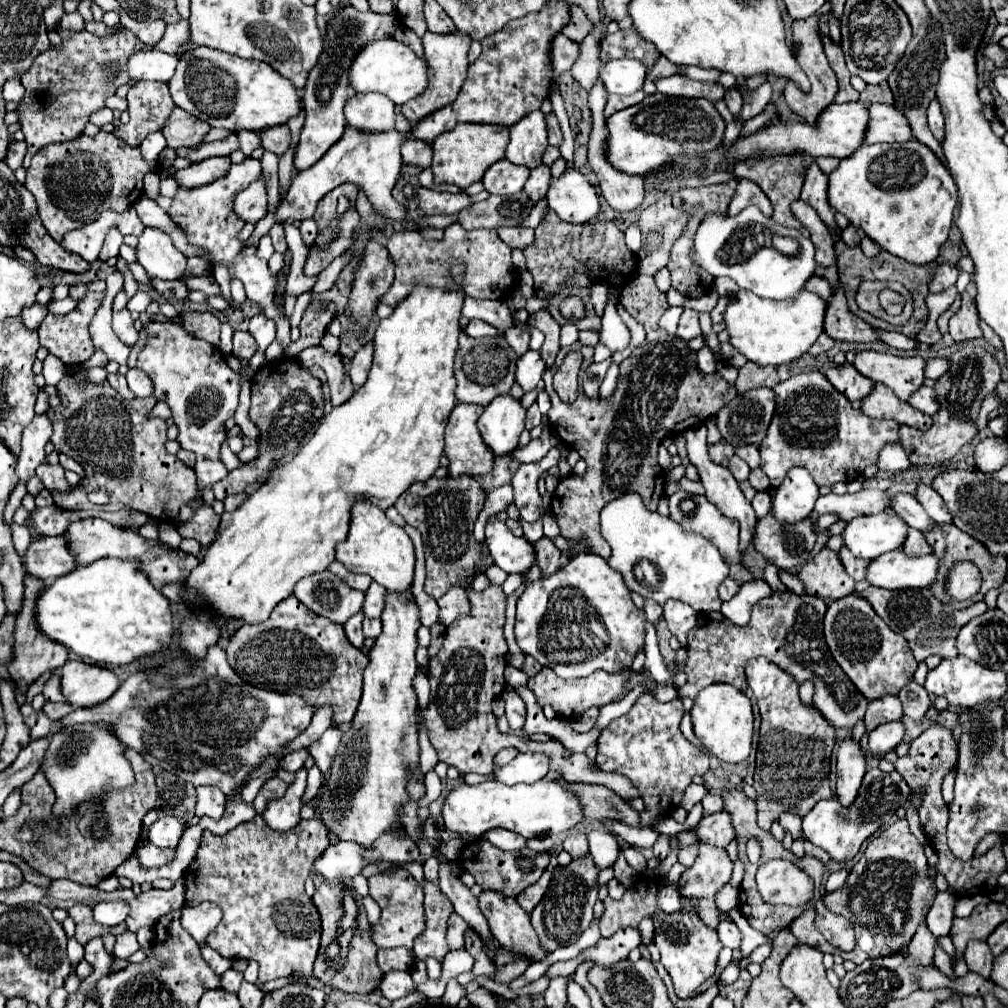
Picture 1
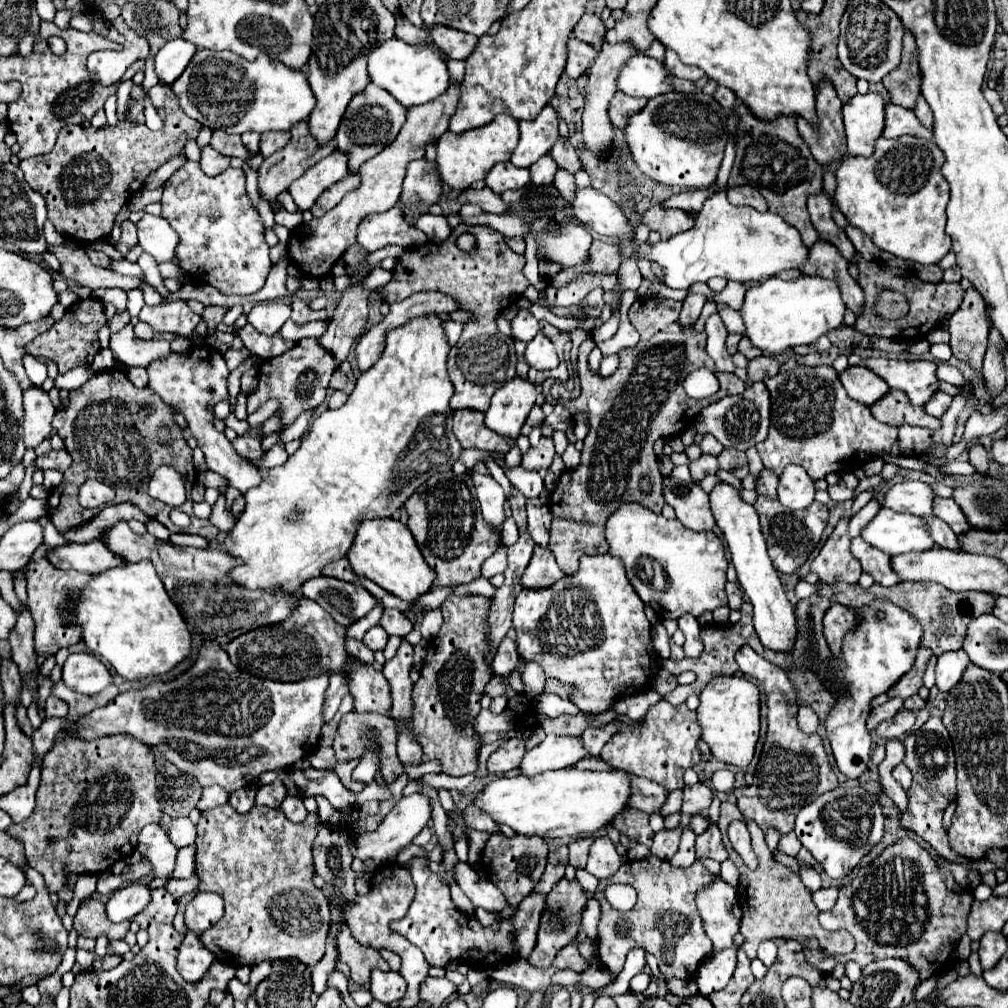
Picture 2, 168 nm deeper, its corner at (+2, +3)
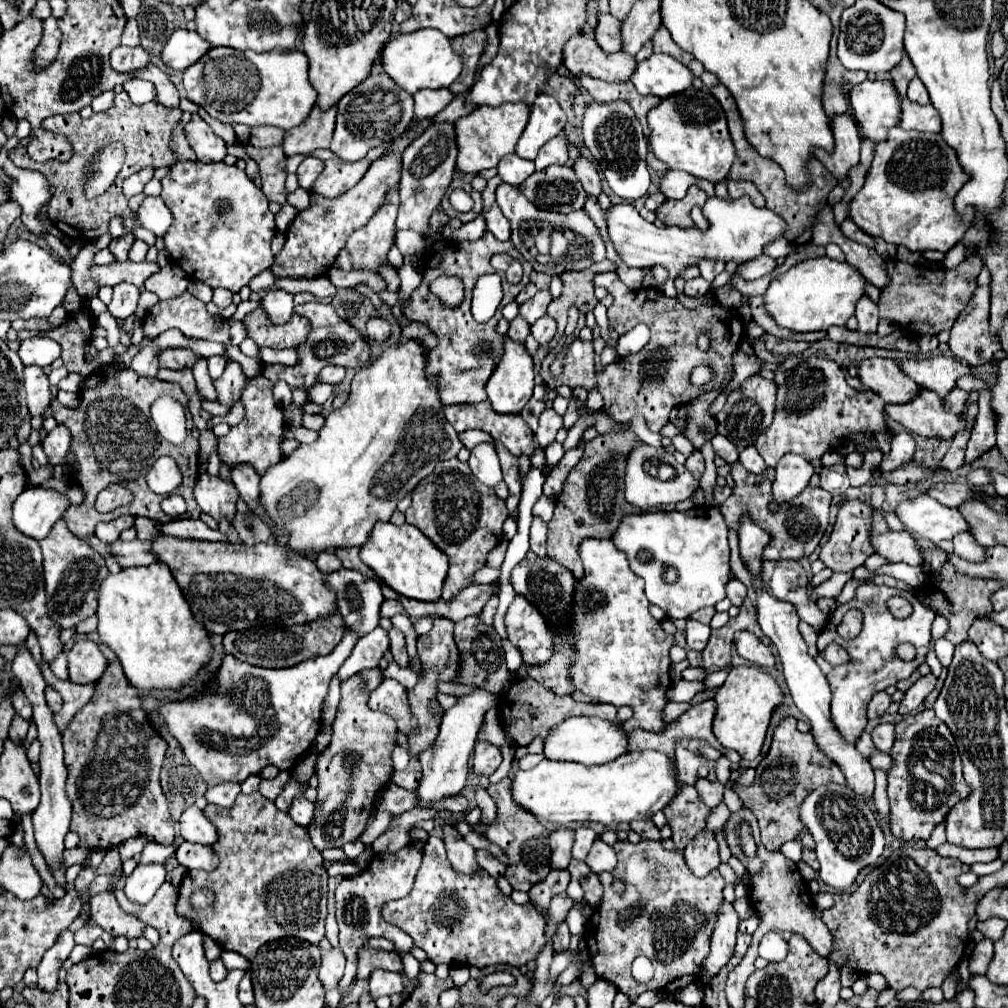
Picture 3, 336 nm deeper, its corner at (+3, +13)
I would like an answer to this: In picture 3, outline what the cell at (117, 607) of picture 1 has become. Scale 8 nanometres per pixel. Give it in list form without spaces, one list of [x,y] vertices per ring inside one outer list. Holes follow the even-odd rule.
[[[163,562],[109,574],[99,586],[97,602],[99,638],[115,652],[127,680],[137,688],[179,688],[189,682],[211,656],[207,630],[193,620],[187,600]]]

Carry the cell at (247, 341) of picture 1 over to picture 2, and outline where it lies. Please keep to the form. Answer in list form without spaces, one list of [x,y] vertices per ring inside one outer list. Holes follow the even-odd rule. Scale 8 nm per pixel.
[[[246,324],[242,330],[238,330],[238,336],[242,338],[244,346],[246,346],[248,350],[252,350],[254,354],[258,354],[262,360],[276,358],[276,356],[280,356],[280,354],[284,354],[286,350],[290,350],[290,348],[296,346],[296,342],[284,340],[280,334],[264,336],[264,334],[256,332],[250,324]]]

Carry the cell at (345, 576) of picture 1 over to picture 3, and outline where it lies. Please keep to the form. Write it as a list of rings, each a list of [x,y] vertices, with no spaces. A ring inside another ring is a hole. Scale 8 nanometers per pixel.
[[[323,552],[319,554],[319,558],[315,560],[317,568],[323,572],[323,574],[329,574],[329,572],[335,572],[341,568],[341,560],[333,554],[333,552]]]

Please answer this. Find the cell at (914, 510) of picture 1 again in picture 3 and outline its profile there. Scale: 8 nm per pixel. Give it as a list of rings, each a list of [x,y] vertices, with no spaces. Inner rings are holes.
[[[959,532],[953,536],[955,554],[969,560],[969,562],[981,562],[985,556],[985,548],[975,542],[975,538],[969,532]]]

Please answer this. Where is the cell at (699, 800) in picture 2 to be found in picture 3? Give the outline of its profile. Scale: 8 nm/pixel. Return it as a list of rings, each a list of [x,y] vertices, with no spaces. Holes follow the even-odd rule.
[[[697,778],[695,788],[699,792],[699,798],[709,808],[715,808],[723,798],[723,784],[719,784],[719,782],[709,782],[707,778]]]

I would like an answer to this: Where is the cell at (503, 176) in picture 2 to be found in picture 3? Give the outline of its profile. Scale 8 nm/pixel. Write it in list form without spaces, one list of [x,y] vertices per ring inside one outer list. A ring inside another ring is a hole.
[[[507,154],[497,164],[499,176],[503,182],[511,186],[519,186],[523,180],[527,180],[535,172],[535,164],[531,160],[523,160],[517,154]]]

